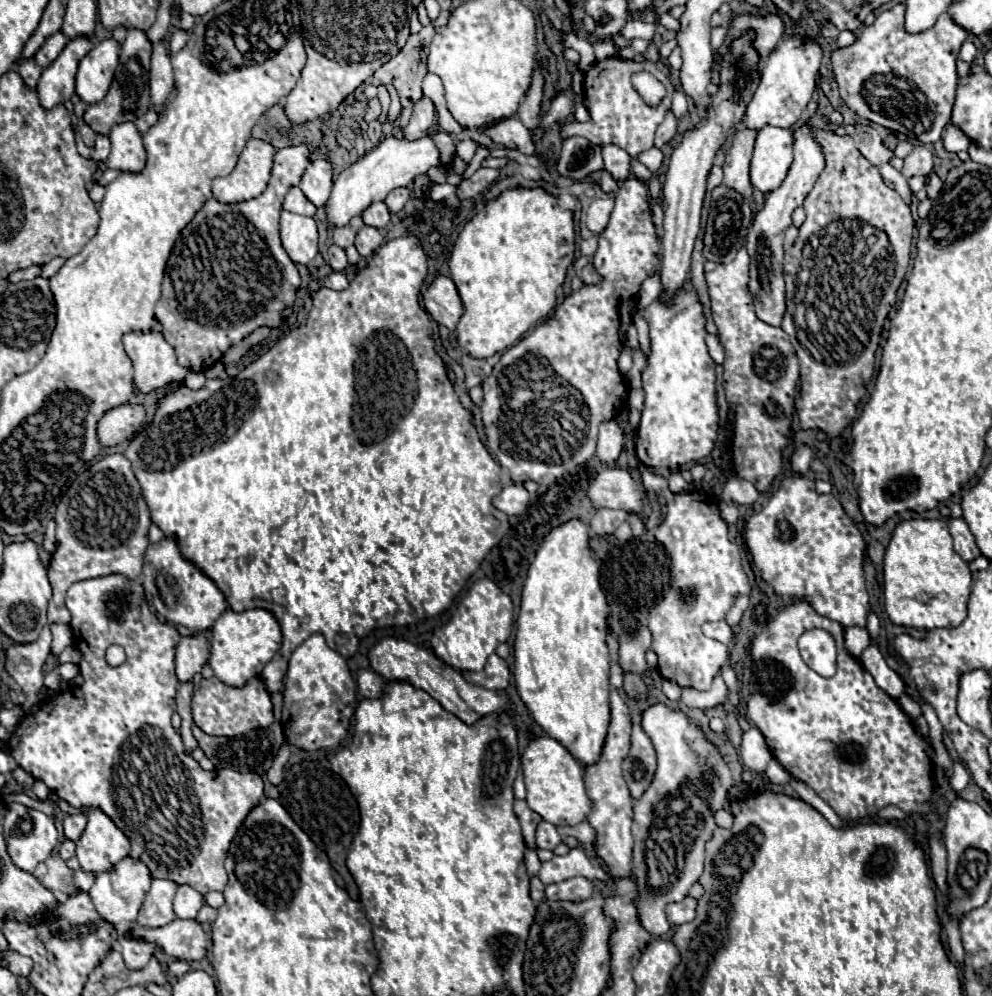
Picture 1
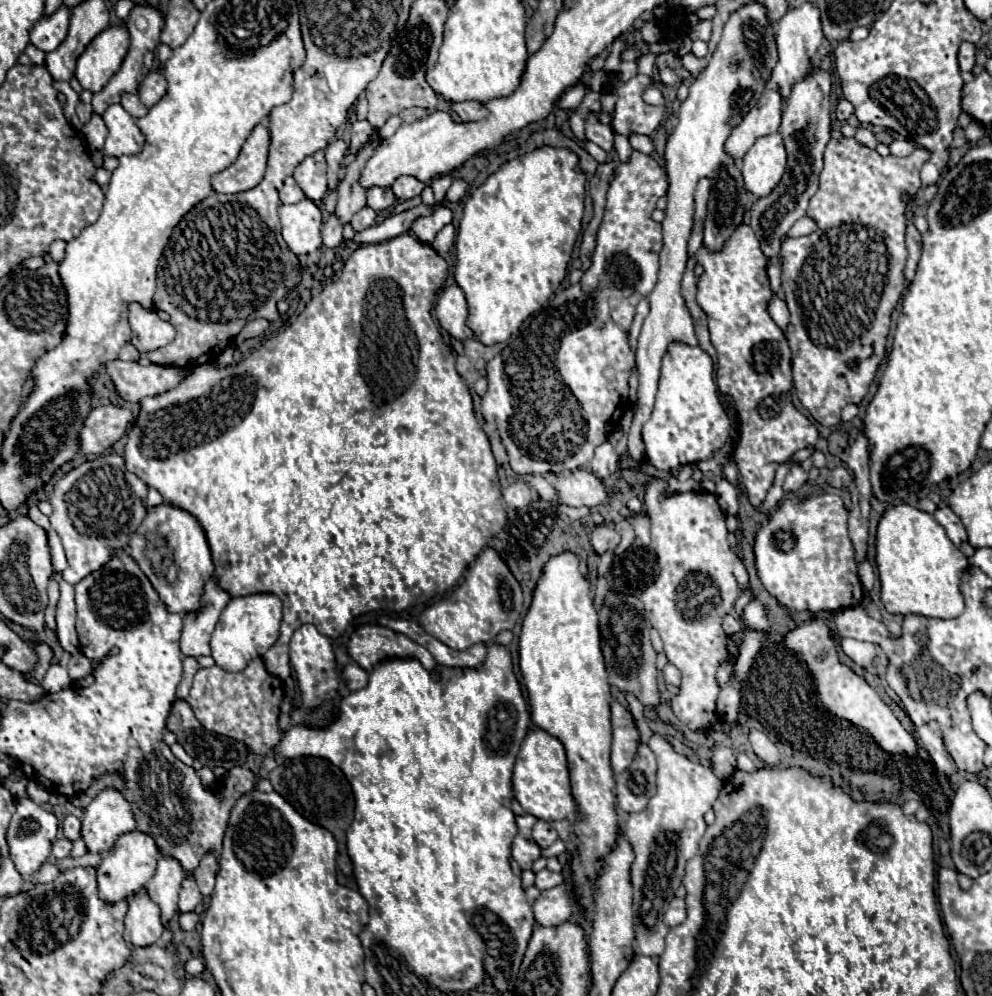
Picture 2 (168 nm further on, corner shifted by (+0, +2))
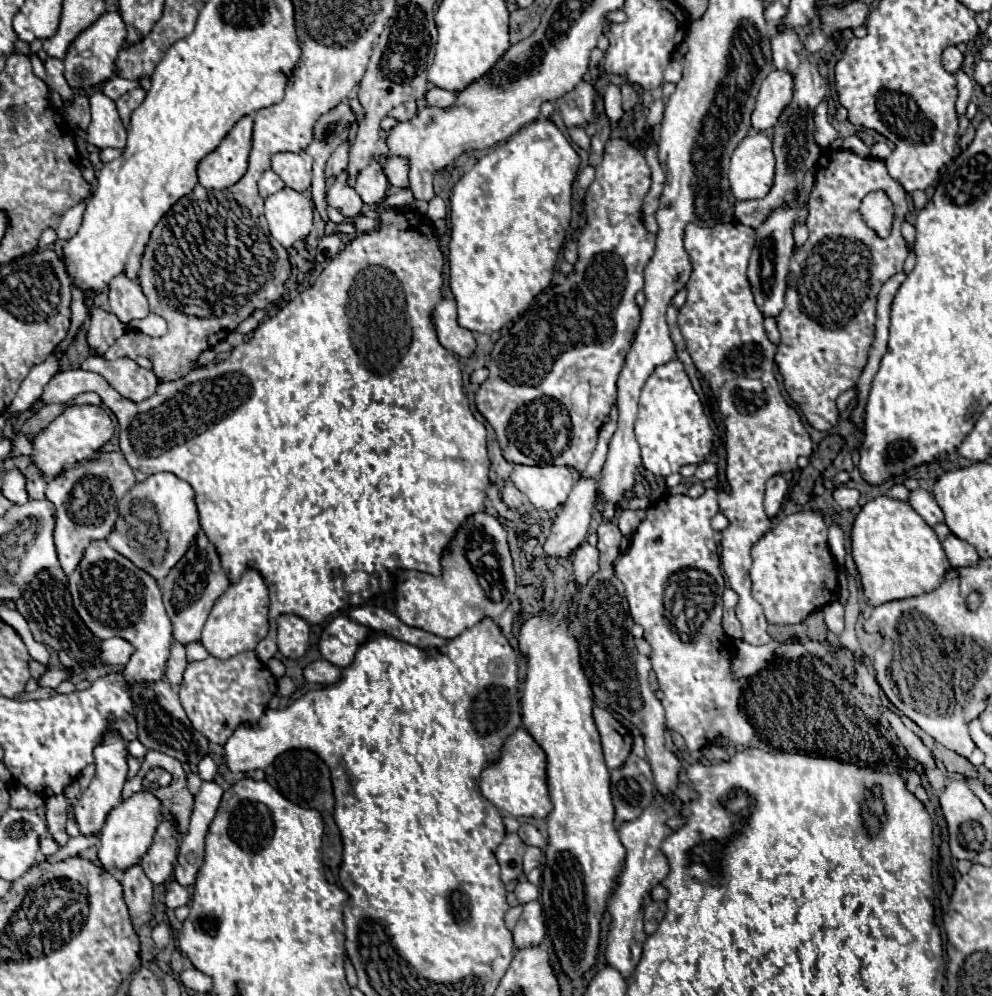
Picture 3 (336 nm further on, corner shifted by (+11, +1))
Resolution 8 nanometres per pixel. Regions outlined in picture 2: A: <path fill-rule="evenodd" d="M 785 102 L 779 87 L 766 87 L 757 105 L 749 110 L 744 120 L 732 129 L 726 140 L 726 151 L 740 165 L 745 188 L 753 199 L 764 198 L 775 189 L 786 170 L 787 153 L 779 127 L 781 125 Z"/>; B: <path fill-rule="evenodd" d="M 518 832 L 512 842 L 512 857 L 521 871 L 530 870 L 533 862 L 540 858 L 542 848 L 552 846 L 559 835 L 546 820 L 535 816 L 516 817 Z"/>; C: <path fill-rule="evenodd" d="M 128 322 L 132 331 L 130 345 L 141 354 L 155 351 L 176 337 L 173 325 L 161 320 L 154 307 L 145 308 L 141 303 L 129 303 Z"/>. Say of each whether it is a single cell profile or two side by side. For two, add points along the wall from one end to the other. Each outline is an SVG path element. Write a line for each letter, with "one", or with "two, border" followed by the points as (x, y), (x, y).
A: two, border (778, 131), (760, 136), (742, 155), (739, 163)
B: two, border (537, 819), (532, 826), (531, 837), (541, 848)
C: one

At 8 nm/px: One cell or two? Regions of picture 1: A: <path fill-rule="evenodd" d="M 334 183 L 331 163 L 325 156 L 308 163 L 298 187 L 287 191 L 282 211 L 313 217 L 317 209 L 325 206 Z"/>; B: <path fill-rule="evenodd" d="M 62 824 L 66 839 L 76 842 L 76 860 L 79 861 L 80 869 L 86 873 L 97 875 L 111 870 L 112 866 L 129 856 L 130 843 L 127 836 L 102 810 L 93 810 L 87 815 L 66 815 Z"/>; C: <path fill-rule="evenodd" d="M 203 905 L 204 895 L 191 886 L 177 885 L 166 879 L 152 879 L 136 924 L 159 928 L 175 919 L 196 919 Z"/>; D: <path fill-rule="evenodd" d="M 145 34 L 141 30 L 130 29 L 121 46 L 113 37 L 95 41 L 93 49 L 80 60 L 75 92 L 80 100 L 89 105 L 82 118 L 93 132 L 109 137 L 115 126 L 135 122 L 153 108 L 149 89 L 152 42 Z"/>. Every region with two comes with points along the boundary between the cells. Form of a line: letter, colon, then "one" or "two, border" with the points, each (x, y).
A: two, border (298, 186), (302, 193), (317, 208)
B: two, border (87, 815), (86, 826), (76, 842)
C: two, border (178, 885), (172, 900), (176, 918)
D: two, border (120, 46), (118, 61), (110, 86), (99, 101), (89, 105)

